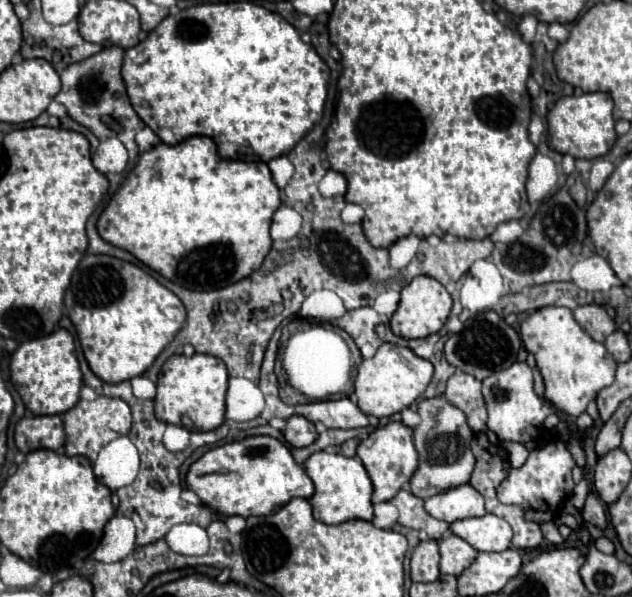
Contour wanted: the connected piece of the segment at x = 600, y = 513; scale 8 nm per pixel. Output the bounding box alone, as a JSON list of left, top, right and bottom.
[582,494,606,528]

